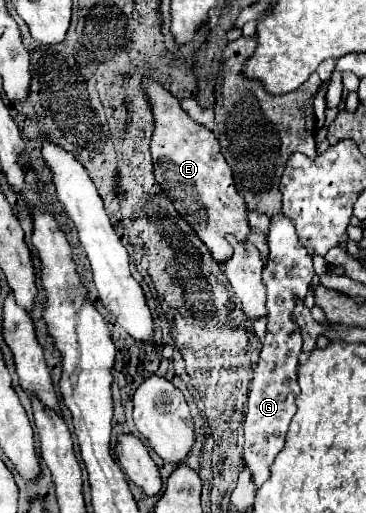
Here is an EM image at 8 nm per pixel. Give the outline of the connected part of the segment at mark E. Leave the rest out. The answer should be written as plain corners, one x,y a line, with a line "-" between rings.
142,79
142,83
146,87
146,93
150,95
156,121
152,135
154,177
162,191
172,199
174,209
178,209
184,219
188,217
186,221
210,249
212,259
216,263
224,263
232,253
230,243
226,241
226,233
234,233
238,241
246,241
250,231
246,201
234,187
232,169
220,153
218,139
210,129
191,119
180,107
180,101
172,97
160,83
152,79

